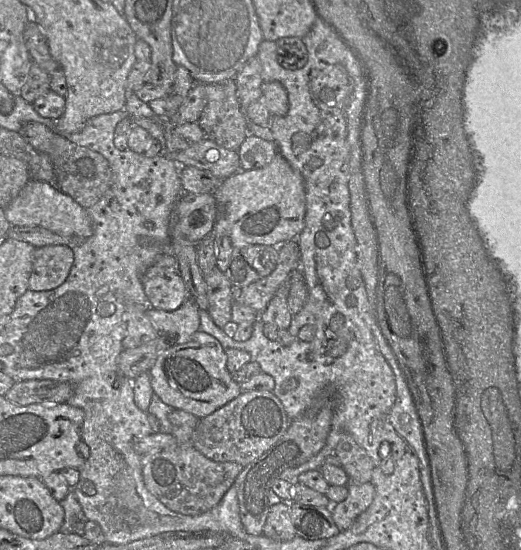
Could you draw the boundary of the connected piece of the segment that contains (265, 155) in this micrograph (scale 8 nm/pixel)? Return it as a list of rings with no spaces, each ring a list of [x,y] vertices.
[[[249,133],[237,152],[241,169],[249,171],[262,168],[270,163],[277,154],[278,148],[275,142],[267,141]]]

